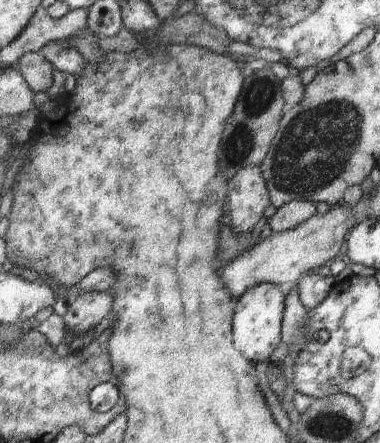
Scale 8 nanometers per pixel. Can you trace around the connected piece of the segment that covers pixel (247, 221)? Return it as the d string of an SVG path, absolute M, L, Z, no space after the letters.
M259 167L242 168L230 182L230 225L236 234L250 234L252 226L262 218L262 210L268 204Z

